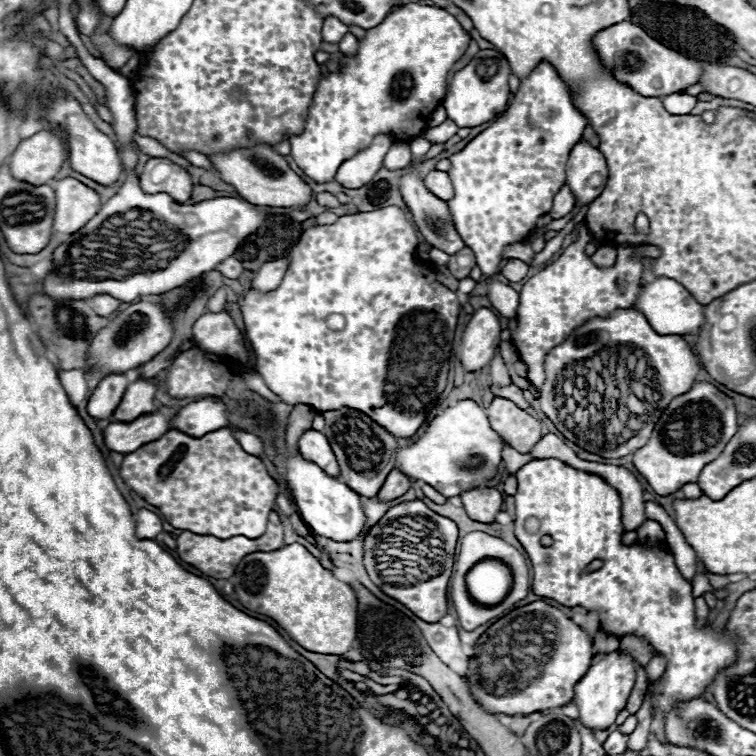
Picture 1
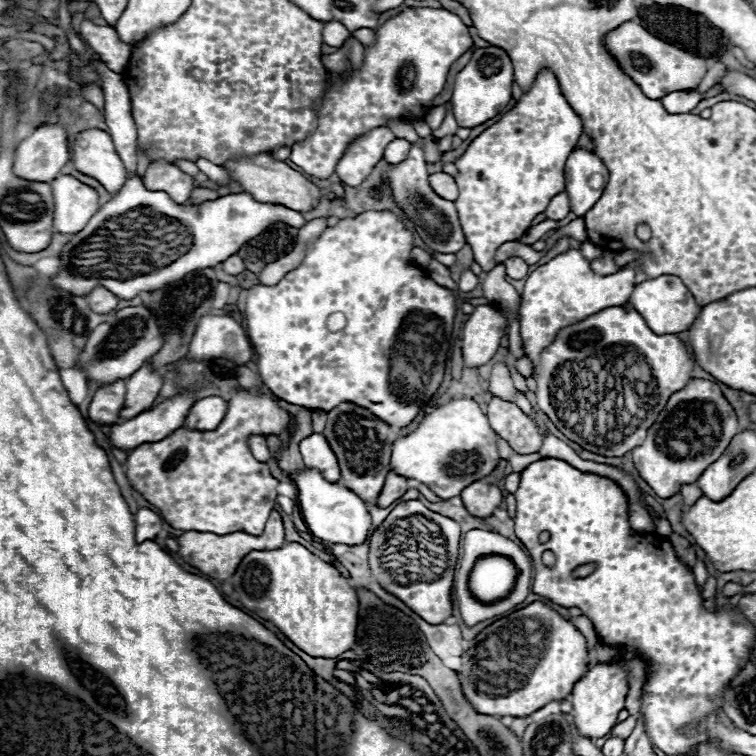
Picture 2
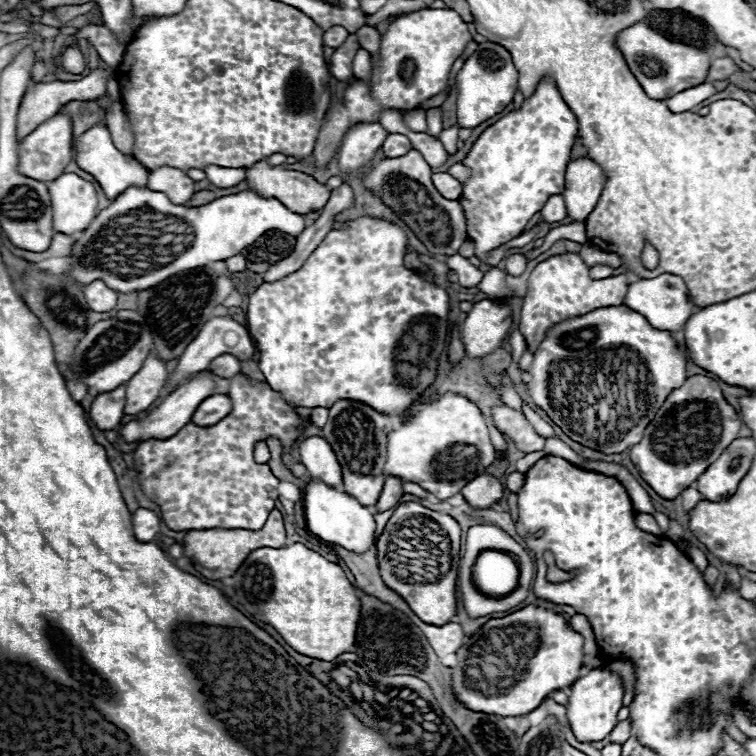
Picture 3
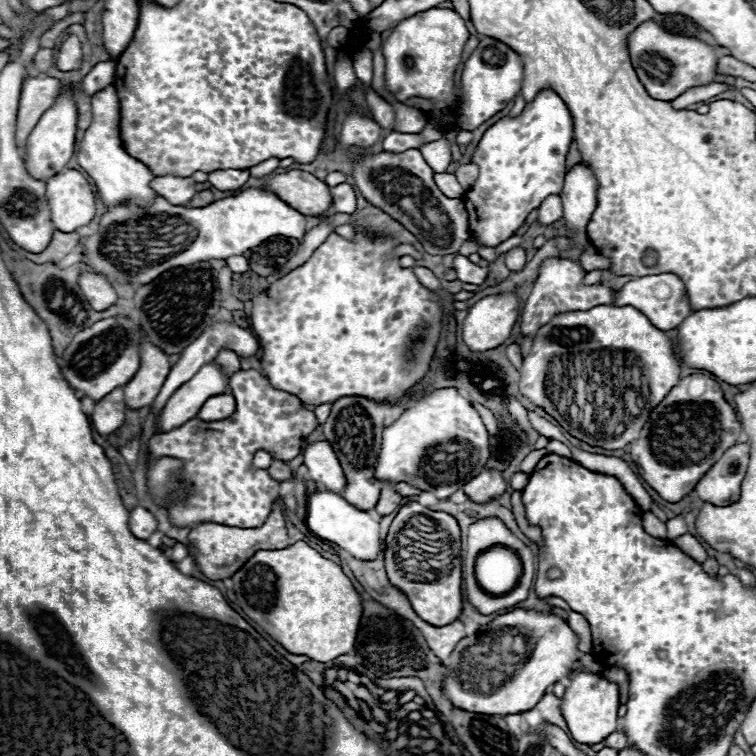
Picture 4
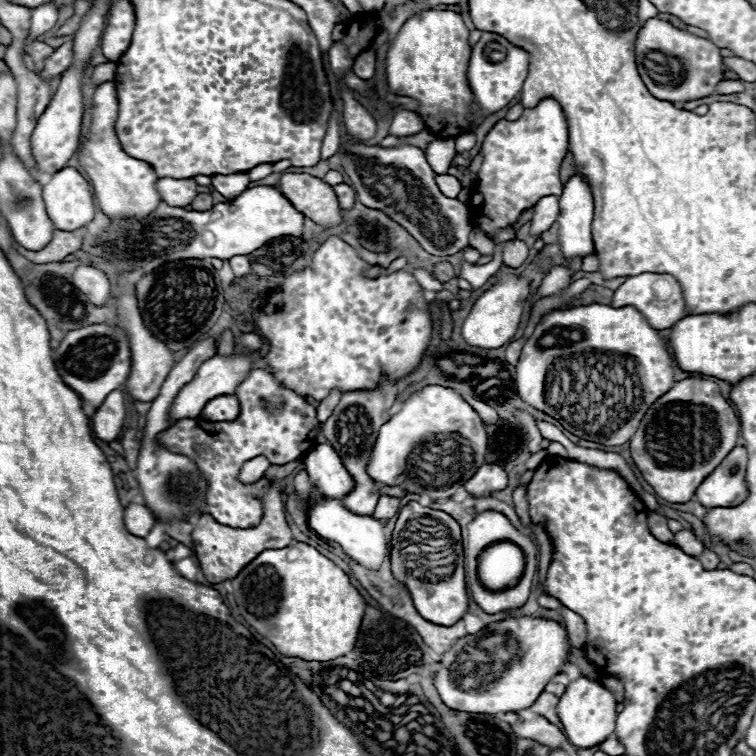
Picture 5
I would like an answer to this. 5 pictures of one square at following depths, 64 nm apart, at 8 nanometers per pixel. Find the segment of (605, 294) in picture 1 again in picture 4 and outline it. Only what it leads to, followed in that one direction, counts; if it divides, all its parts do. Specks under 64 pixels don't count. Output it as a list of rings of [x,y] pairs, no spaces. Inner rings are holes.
[[[548,258],[548,260],[544,260],[538,268],[538,278],[536,278],[534,288],[532,288],[532,292],[530,292],[530,296],[524,304],[524,310],[522,310],[520,332],[534,340],[538,330],[544,324],[548,324],[556,314],[574,312],[574,310],[590,310],[594,306],[616,302],[620,288],[612,286],[610,282],[584,286],[582,284],[584,276],[586,276],[586,270],[582,268],[582,264],[578,260],[570,260],[570,258]]]

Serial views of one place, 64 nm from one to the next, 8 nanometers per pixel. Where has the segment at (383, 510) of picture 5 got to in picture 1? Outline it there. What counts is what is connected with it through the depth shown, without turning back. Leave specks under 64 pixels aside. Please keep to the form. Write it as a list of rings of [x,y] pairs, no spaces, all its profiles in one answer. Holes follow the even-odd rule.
[[[392,470],[388,476],[386,476],[386,482],[384,486],[380,488],[378,492],[378,500],[394,500],[398,496],[402,496],[406,490],[410,488],[410,478],[406,474],[402,474],[400,470]]]

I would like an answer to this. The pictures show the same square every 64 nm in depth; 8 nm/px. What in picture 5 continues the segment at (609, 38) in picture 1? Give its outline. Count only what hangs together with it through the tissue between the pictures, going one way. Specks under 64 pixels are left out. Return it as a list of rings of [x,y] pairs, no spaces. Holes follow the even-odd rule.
[[[652,18],[648,20],[634,42],[636,66],[640,78],[644,80],[650,94],[658,100],[668,102],[688,102],[696,98],[710,96],[716,84],[722,80],[722,56],[720,56],[720,78],[718,78],[718,54],[720,48],[710,40],[698,38],[684,30],[674,28],[672,24]]]

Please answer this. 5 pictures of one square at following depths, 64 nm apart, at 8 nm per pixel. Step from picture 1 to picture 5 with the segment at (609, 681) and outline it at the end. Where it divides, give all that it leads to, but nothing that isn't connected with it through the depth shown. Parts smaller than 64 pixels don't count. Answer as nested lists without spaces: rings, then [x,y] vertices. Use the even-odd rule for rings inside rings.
[[[580,676],[578,680],[574,680],[560,696],[560,702],[558,702],[558,716],[564,724],[564,732],[568,740],[578,748],[592,748],[602,744],[608,736],[614,734],[616,704],[618,702],[614,694],[608,688],[604,688],[600,682],[590,680],[586,676]]]

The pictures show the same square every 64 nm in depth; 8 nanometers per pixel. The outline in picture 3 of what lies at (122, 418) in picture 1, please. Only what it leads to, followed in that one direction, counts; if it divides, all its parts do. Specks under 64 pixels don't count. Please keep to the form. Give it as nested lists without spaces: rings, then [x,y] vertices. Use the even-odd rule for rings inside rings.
[[[148,356],[148,360],[144,360],[140,372],[136,372],[136,376],[132,376],[126,382],[126,408],[124,414],[136,414],[136,412],[144,412],[162,392],[164,384],[166,384],[166,362],[164,360],[156,360],[156,356]]]

